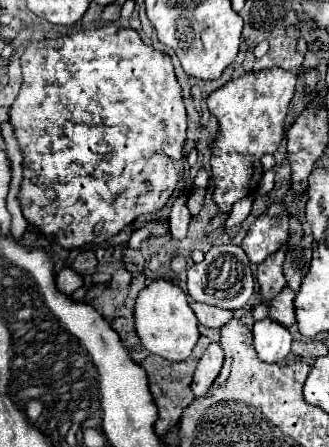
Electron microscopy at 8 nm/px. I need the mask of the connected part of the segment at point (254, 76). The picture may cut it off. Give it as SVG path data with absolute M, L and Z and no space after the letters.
M264 68L260 72L246 72L230 80L208 96L208 108L218 118L218 134L210 144L212 158L212 200L220 212L230 214L232 204L258 188L262 178L260 158L274 154L284 138L284 118L294 96L298 76L282 68Z

